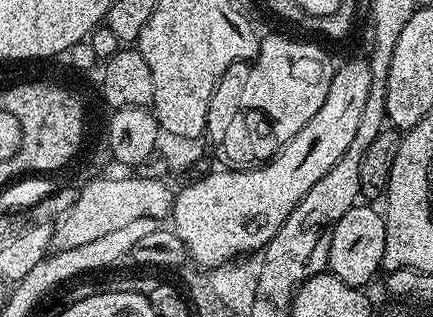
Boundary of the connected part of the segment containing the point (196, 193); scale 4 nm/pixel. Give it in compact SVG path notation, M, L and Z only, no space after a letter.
M366 57L351 58L344 66L336 69L333 80L329 84L329 96L325 96L325 104L317 108L317 116L293 136L284 146L271 157L270 162L264 162L261 166L253 166L249 170L232 170L219 168L216 174L207 174L196 182L191 182L183 191L174 195L173 229L179 235L179 239L185 244L190 261L196 267L214 268L230 263L238 254L251 254L262 251L263 247L273 240L273 236L285 224L289 212L297 208L297 204L345 156L345 148L353 144L353 136L357 136L357 127L361 120L361 111L365 108L365 100L369 98L371 87L371 64Z

